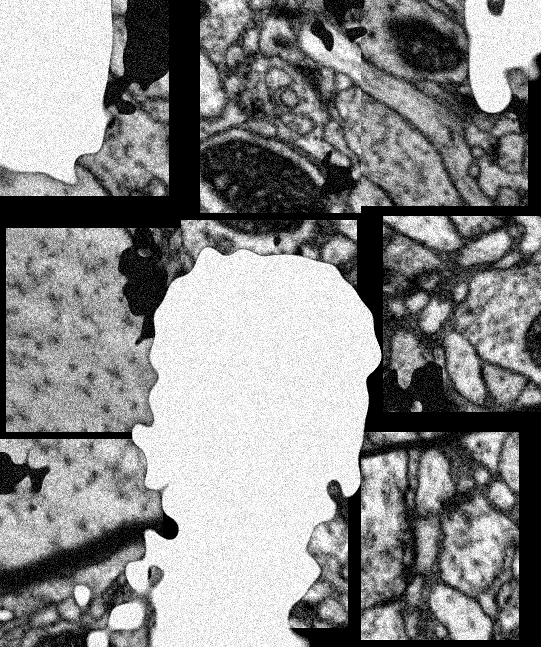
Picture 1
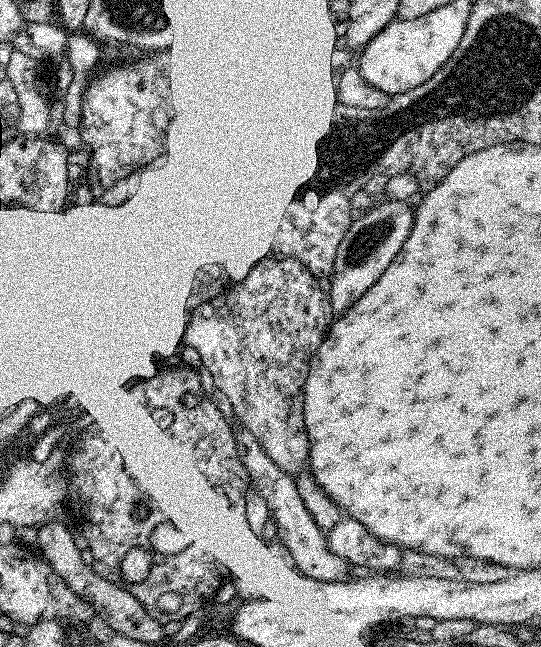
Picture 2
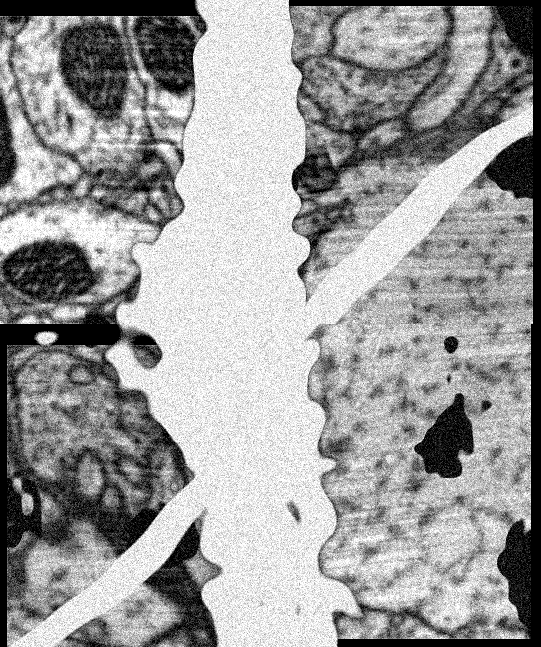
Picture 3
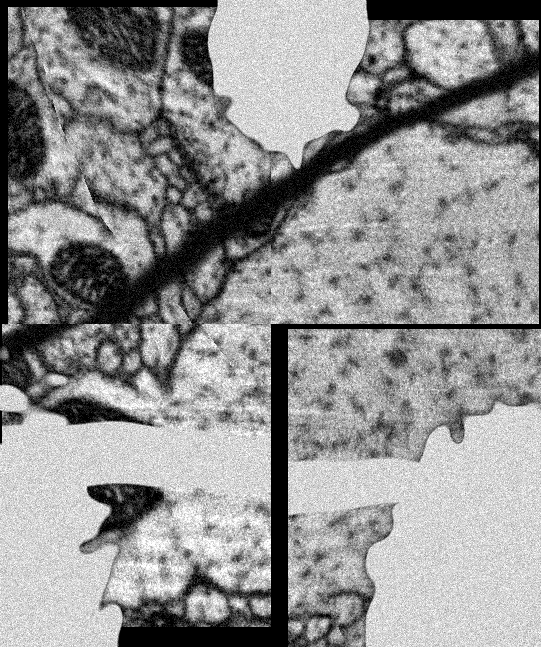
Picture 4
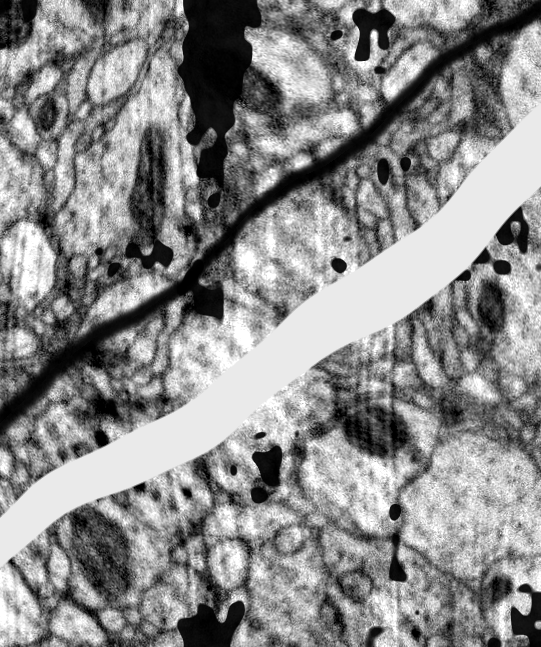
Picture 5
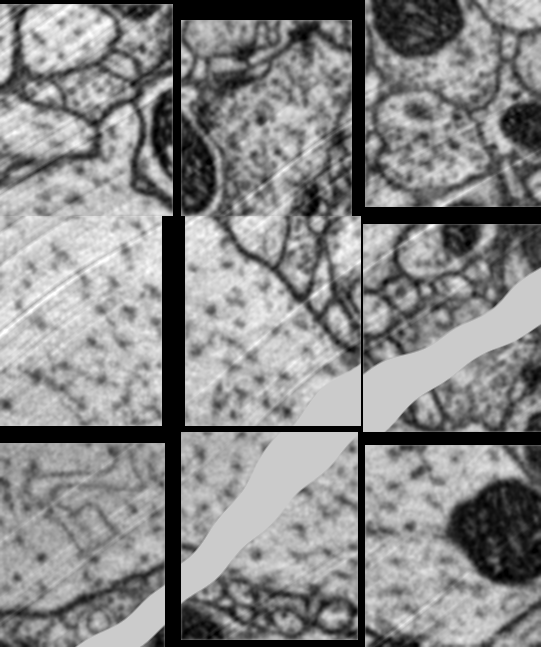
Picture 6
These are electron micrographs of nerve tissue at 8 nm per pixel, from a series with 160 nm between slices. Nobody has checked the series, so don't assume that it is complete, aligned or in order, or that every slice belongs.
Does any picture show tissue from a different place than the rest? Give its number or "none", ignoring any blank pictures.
5

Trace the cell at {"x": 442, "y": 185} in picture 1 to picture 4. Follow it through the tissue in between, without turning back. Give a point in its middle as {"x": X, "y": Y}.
{"x": 90, "y": 30}

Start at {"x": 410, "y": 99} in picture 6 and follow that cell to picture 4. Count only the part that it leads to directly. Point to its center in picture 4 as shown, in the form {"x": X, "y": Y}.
{"x": 111, "y": 165}

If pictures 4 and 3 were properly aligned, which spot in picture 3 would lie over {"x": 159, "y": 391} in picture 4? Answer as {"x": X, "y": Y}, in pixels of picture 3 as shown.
{"x": 161, "y": 480}

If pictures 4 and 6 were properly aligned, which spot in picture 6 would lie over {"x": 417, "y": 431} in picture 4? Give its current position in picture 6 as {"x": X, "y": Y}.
{"x": 110, "y": 461}

